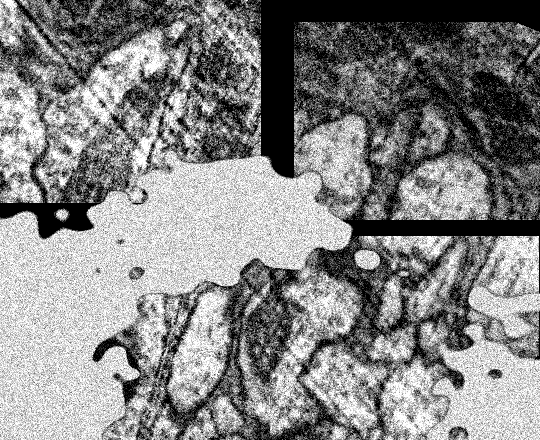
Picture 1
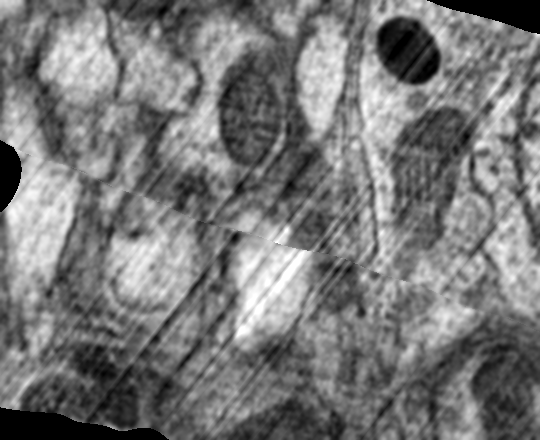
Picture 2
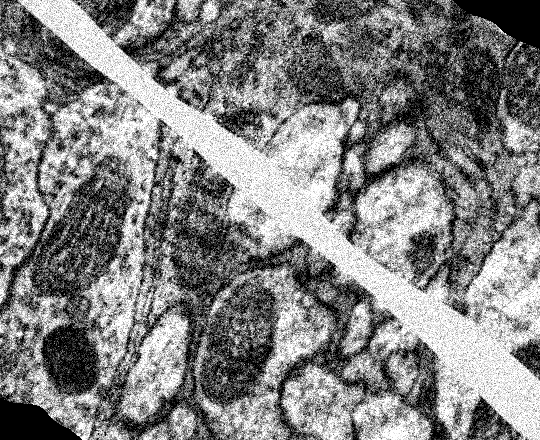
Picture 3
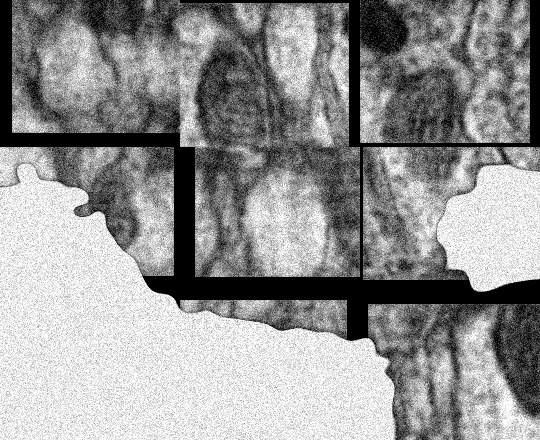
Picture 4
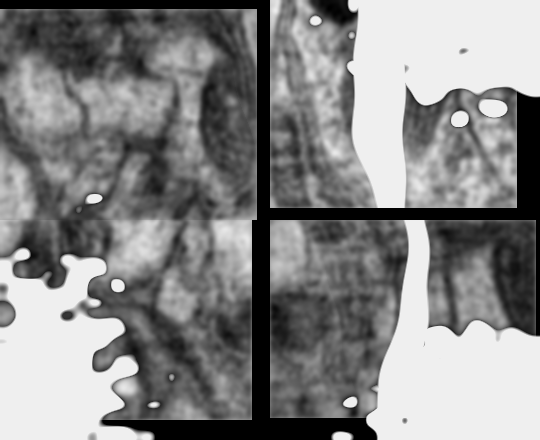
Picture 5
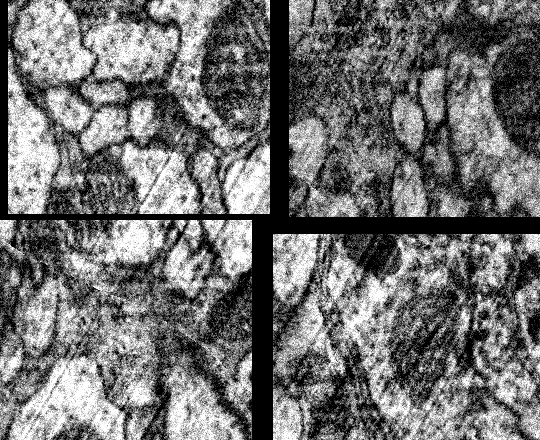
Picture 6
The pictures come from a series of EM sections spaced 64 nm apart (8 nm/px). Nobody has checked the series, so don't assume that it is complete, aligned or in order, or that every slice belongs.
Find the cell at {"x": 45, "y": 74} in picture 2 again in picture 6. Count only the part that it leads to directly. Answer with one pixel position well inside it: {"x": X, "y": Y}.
{"x": 47, "y": 33}

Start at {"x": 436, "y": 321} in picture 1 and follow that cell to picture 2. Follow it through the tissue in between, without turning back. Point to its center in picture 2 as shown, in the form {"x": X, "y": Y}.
{"x": 78, "y": 129}

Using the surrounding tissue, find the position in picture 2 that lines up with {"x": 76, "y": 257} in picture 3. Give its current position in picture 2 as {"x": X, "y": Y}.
{"x": 431, "y": 144}

